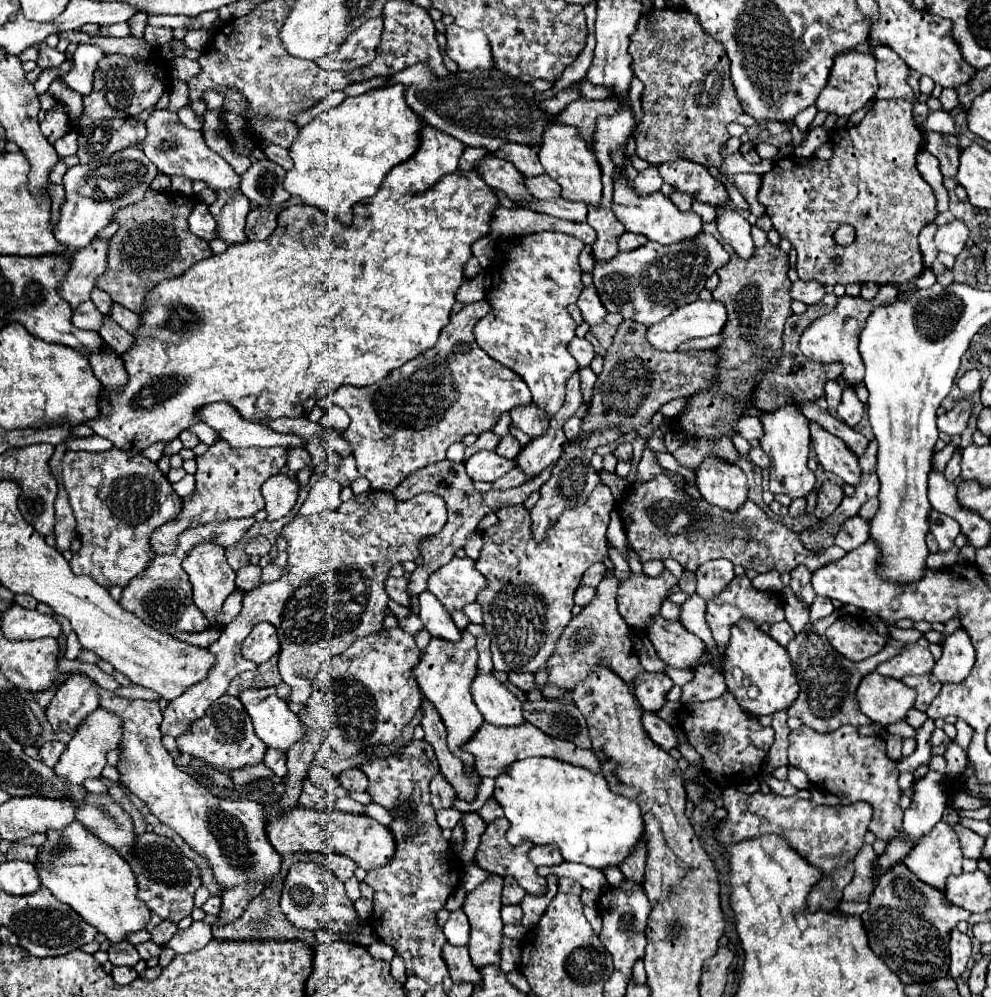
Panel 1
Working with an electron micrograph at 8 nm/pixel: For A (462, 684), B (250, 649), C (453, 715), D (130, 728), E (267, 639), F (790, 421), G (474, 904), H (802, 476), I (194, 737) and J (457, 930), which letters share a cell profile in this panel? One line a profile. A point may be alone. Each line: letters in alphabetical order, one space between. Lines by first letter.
A C
B E
D
F H
G
I
J

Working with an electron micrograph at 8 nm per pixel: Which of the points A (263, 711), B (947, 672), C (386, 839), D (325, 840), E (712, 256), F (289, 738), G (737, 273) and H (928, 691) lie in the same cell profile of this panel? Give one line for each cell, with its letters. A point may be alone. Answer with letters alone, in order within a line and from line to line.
A F
B
C D
E
G
H

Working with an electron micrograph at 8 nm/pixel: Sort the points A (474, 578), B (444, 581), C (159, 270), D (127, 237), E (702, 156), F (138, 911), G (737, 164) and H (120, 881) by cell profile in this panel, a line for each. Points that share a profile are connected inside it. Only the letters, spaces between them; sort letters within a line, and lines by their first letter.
A B
C D
E
F H
G

